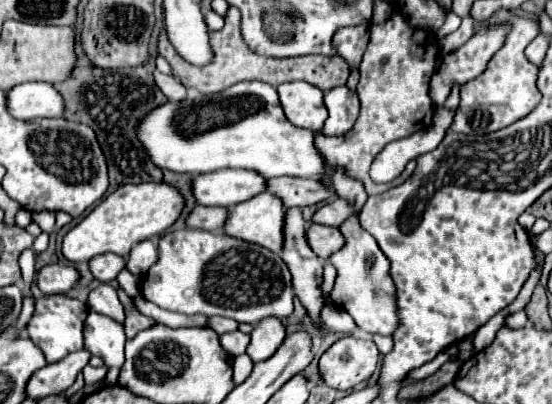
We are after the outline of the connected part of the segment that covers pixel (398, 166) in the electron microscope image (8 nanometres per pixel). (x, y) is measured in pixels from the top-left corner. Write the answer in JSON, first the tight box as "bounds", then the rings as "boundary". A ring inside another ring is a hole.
{"bounds":[371,111,453,183],"boundary":[[[437,111],[433,117],[433,127],[413,133],[405,139],[397,139],[393,143],[389,143],[371,163],[371,179],[375,183],[389,183],[393,181],[397,175],[401,175],[401,171],[405,169],[407,161],[419,157],[421,153],[433,151],[439,143],[441,137],[445,135],[445,131],[449,129],[453,121],[453,111]],[[441,125],[443,125],[443,135],[441,135]]]}

